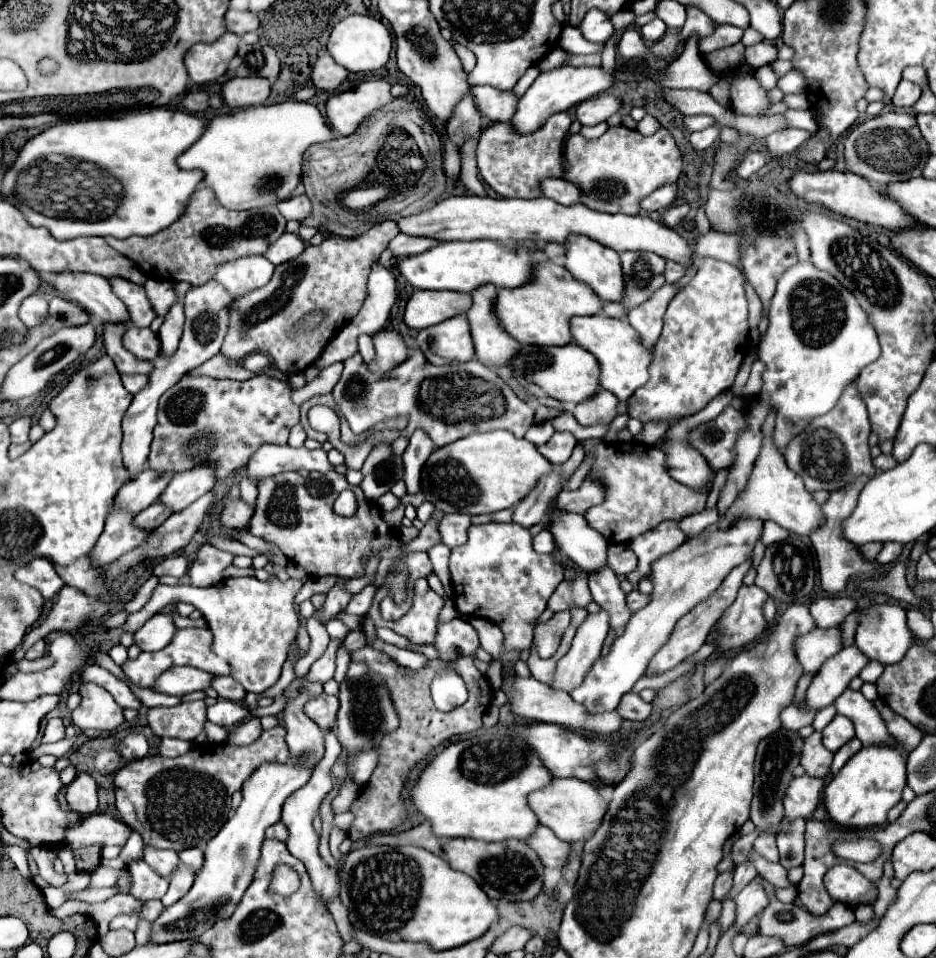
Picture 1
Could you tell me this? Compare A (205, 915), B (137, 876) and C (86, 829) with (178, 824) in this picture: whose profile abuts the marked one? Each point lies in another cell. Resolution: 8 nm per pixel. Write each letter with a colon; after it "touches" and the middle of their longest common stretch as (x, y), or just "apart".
A: touches (259, 766)
B: apart
C: touches (122, 820)

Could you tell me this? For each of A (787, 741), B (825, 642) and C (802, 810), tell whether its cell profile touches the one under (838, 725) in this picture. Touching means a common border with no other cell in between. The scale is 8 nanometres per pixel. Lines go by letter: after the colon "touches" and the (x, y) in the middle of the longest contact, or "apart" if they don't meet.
A: apart
B: apart
C: apart

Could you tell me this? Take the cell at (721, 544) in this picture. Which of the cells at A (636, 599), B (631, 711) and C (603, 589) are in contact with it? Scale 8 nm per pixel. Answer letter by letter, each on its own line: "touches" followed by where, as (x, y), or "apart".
A: touches (646, 605)
B: touches (621, 698)
C: touches (627, 622)

